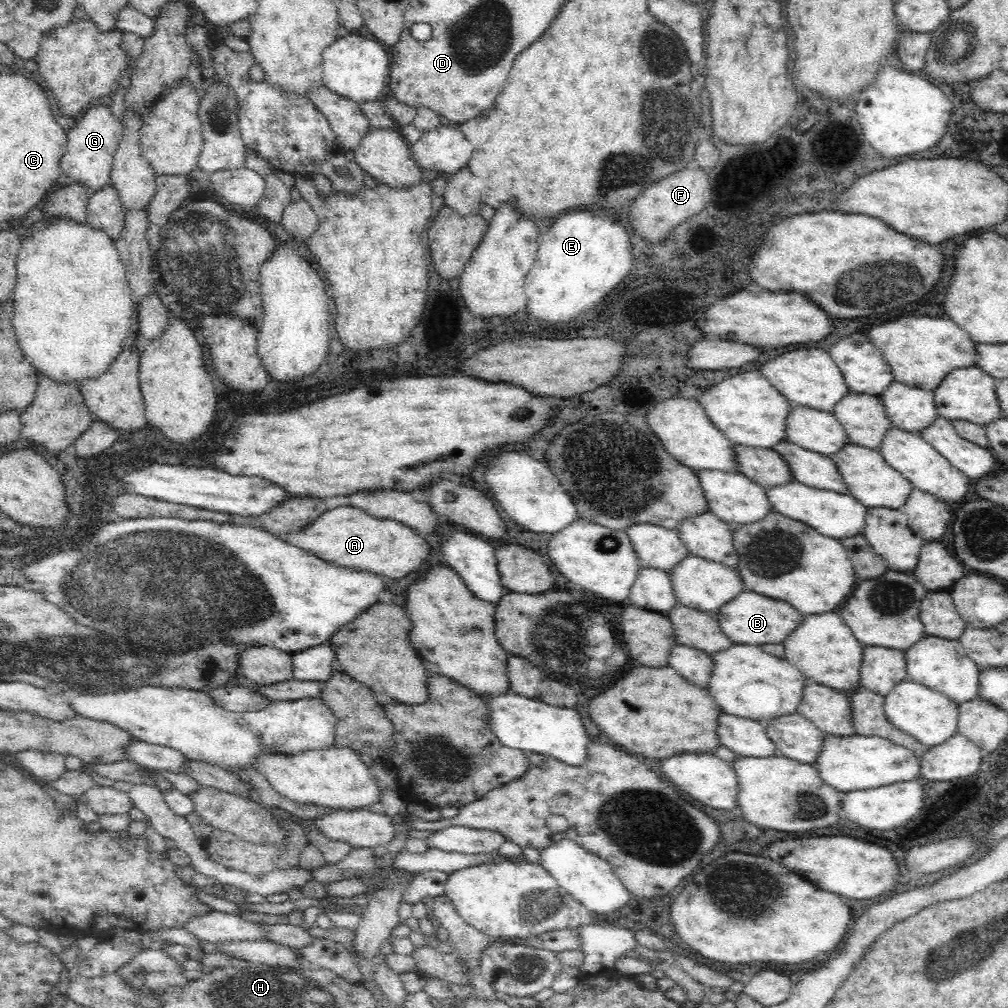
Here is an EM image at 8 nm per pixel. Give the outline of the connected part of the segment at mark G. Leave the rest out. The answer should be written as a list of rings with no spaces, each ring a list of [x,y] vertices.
[[[108,106],[90,108],[82,120],[66,131],[67,144],[62,154],[61,166],[65,175],[72,180],[85,184],[92,190],[100,190],[108,184],[115,150],[118,150],[119,138],[122,137],[122,123],[112,115]]]

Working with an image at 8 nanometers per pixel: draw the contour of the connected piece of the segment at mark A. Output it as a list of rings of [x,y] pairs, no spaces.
[[[350,504],[327,510],[302,530],[287,531],[282,534],[282,540],[312,553],[328,565],[352,571],[366,570],[388,578],[404,578],[406,574],[418,570],[428,558],[428,544],[408,526],[376,519]]]

